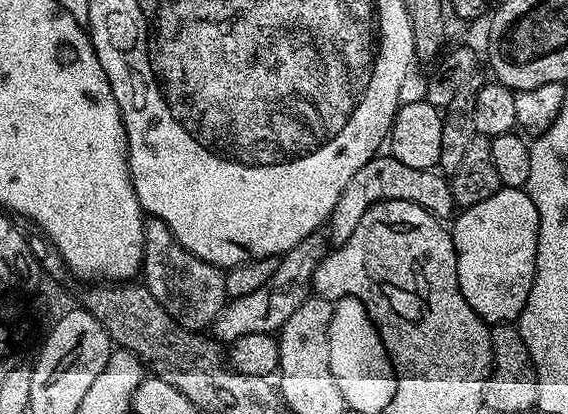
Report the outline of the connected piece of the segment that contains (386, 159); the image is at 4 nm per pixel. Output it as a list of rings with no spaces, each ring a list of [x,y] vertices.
[[[380,153],[367,163],[359,164],[357,173],[353,173],[353,181],[349,181],[349,185],[345,185],[337,195],[337,205],[333,205],[331,215],[325,220],[325,234],[330,246],[336,248],[345,245],[345,241],[353,237],[361,217],[374,203],[381,201],[413,201],[413,205],[421,205],[421,209],[444,221],[450,220],[457,211],[446,174],[435,169],[412,169],[389,153]]]

